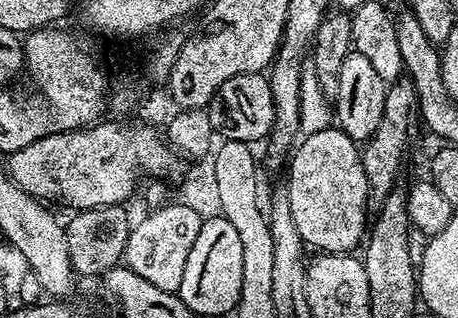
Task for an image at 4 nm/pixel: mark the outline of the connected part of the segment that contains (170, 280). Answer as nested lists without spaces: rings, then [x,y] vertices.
[[[164,204],[148,211],[146,218],[132,223],[127,236],[124,265],[139,276],[143,276],[150,284],[155,284],[163,292],[176,294],[183,284],[183,268],[187,268],[187,256],[195,244],[195,236],[199,236],[199,228],[203,219],[198,212],[182,204]]]

